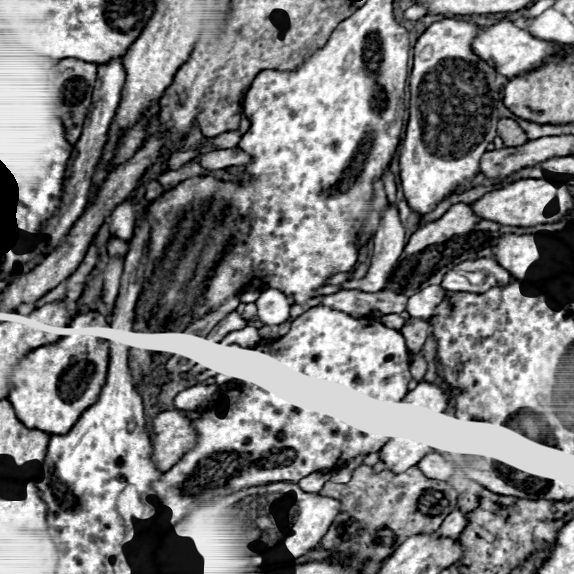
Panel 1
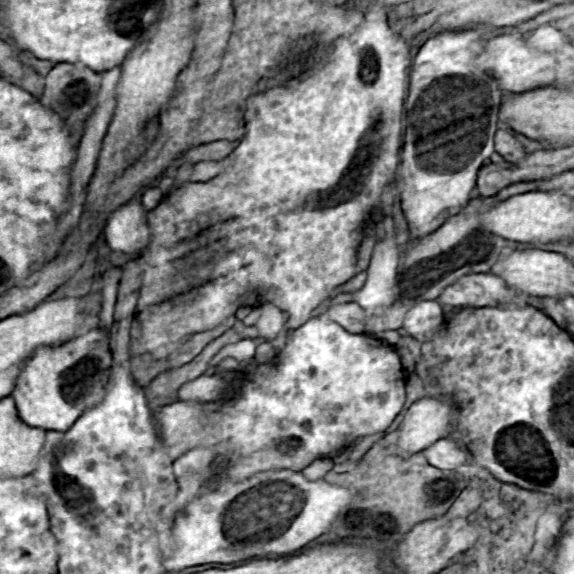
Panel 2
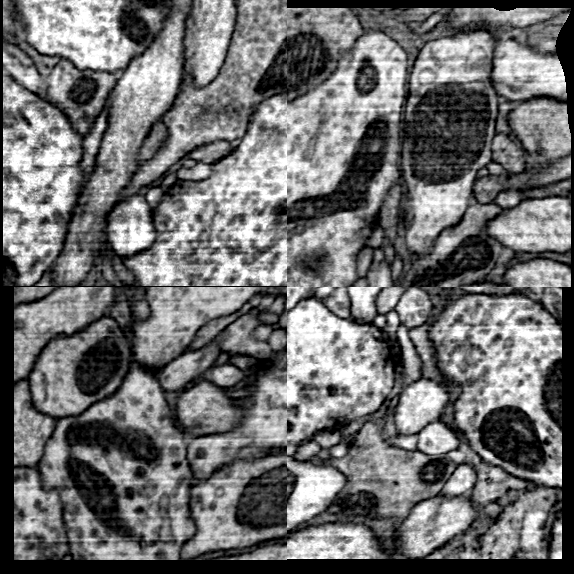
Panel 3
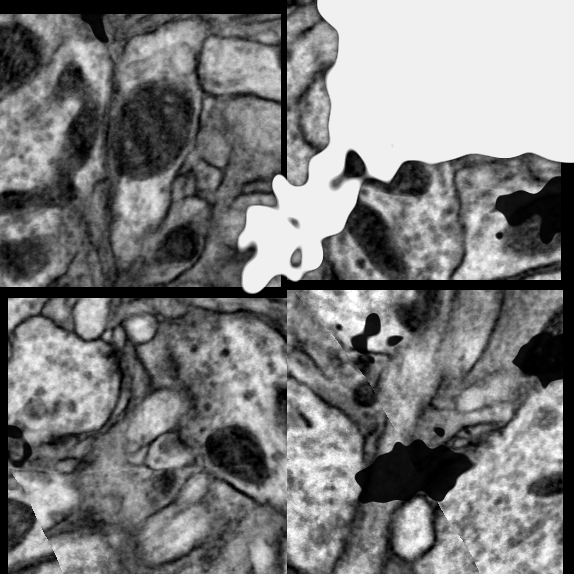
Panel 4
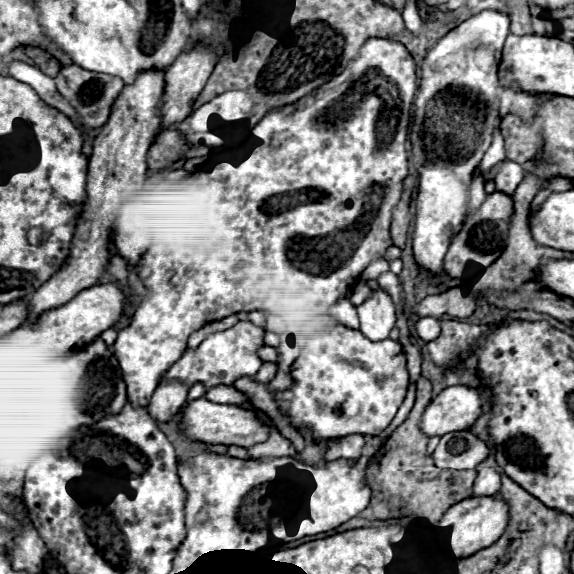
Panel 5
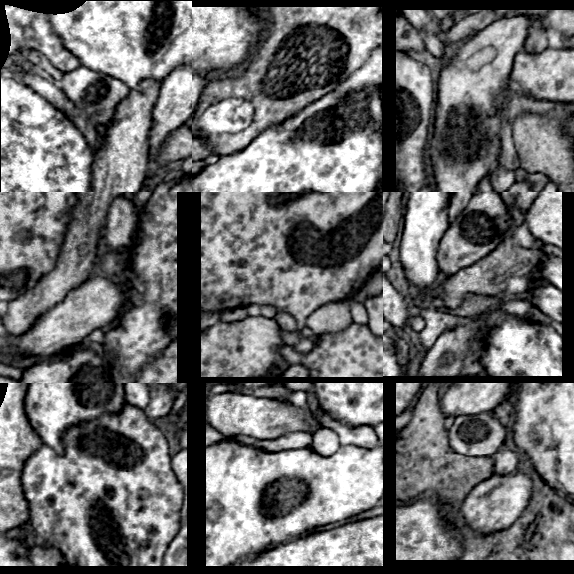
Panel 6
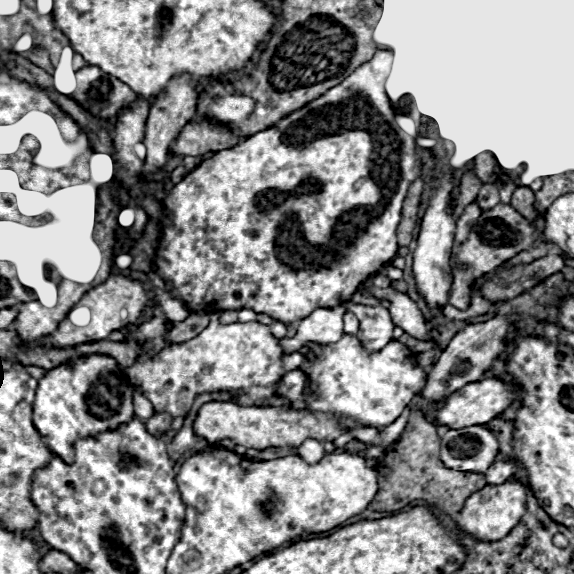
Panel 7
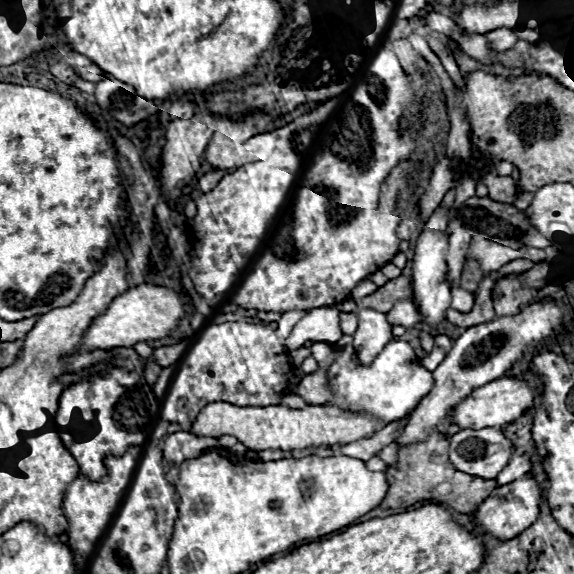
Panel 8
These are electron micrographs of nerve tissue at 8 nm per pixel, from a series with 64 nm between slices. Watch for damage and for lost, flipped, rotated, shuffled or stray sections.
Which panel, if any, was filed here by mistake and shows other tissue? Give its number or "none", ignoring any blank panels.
none

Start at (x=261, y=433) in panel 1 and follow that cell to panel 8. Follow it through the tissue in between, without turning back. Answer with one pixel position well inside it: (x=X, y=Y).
(x=387, y=391)

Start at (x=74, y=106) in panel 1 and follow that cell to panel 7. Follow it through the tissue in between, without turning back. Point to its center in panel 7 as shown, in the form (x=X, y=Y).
(x=103, y=95)

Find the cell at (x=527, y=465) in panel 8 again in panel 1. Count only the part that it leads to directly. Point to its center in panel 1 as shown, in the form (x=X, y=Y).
(x=455, y=524)

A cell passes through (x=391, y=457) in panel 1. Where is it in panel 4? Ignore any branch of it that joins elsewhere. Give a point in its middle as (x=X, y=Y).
(x=161, y=412)

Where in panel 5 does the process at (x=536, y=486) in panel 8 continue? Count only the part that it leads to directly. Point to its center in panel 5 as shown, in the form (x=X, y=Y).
(x=479, y=522)

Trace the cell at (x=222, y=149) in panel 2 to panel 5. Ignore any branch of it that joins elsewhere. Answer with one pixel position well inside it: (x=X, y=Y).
(x=171, y=146)

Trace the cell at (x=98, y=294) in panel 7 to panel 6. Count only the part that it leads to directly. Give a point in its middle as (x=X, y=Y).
(x=97, y=303)

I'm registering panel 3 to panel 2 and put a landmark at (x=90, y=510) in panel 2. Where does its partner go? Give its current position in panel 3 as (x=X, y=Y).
(x=103, y=496)

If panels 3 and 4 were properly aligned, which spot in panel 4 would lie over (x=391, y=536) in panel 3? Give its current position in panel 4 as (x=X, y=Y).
(x=117, y=552)

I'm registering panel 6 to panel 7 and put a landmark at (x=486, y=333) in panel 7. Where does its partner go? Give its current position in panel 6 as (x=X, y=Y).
(x=474, y=326)

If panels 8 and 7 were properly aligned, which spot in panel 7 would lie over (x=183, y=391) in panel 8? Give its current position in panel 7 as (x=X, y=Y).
(x=186, y=392)

